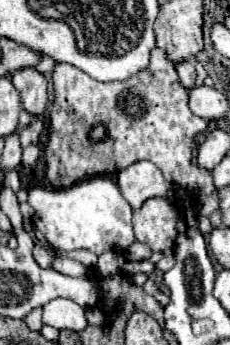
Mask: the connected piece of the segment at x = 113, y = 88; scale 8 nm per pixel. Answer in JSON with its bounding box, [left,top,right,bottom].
[46,48,214,194]

